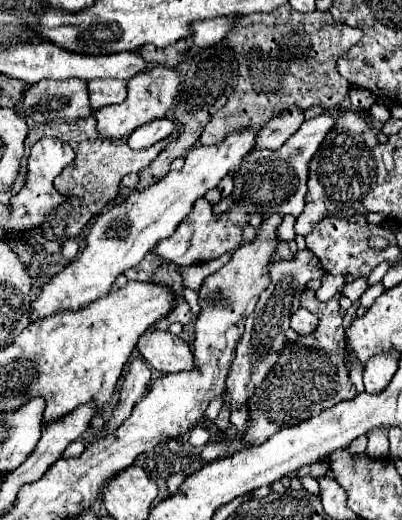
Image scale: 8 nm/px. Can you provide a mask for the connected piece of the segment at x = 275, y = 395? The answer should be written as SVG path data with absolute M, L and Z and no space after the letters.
M306 289L300 295L300 305L316 313L320 323L310 335L288 343L268 377L254 389L248 399L248 421L242 435L244 447L262 445L272 437L272 433L288 427L290 417L308 417L310 413L324 411L328 401L352 399L356 395L356 389L348 379L348 367L344 365L344 327L338 299L340 293L326 303L320 303L312 289Z

